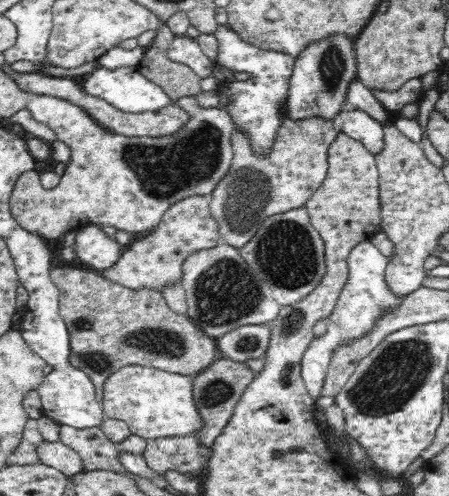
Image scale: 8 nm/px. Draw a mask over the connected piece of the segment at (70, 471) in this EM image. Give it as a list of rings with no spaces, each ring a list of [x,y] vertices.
[[[61,441],[43,442],[38,447],[38,454],[43,464],[58,469],[68,477],[85,471],[81,456]]]

